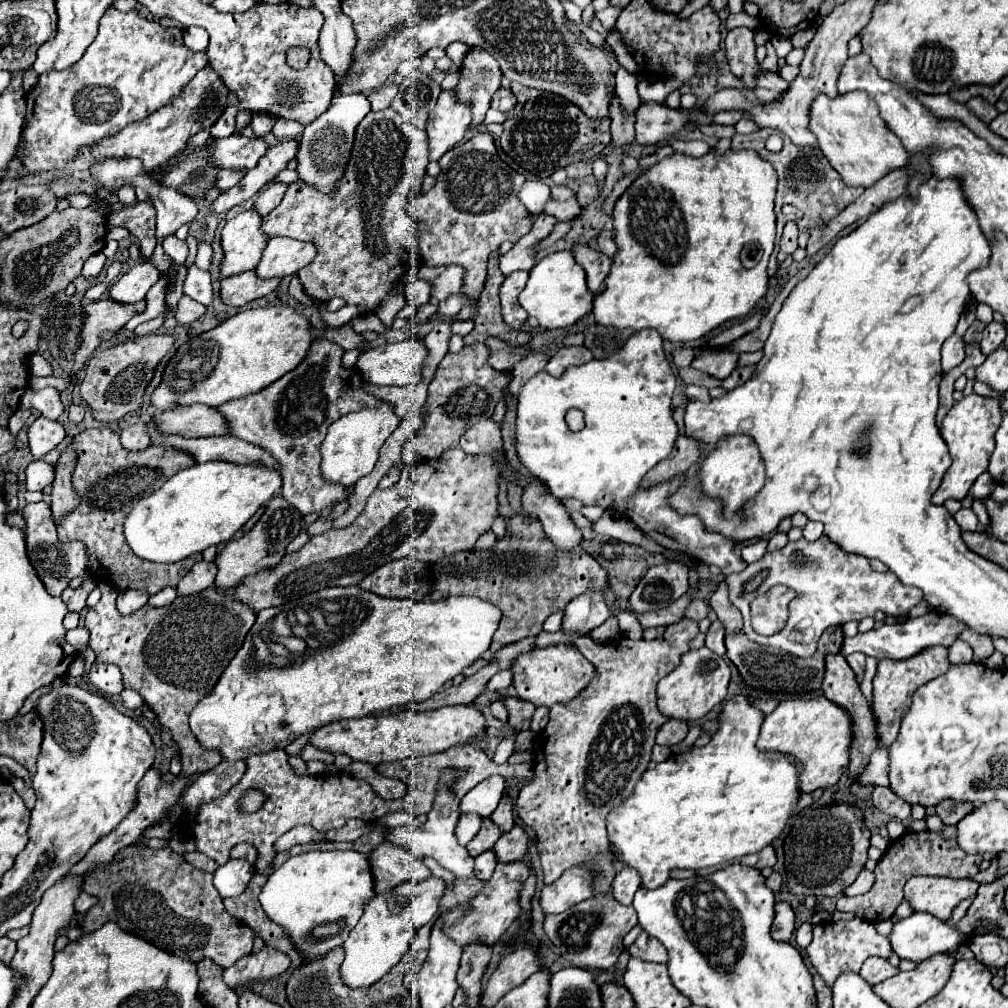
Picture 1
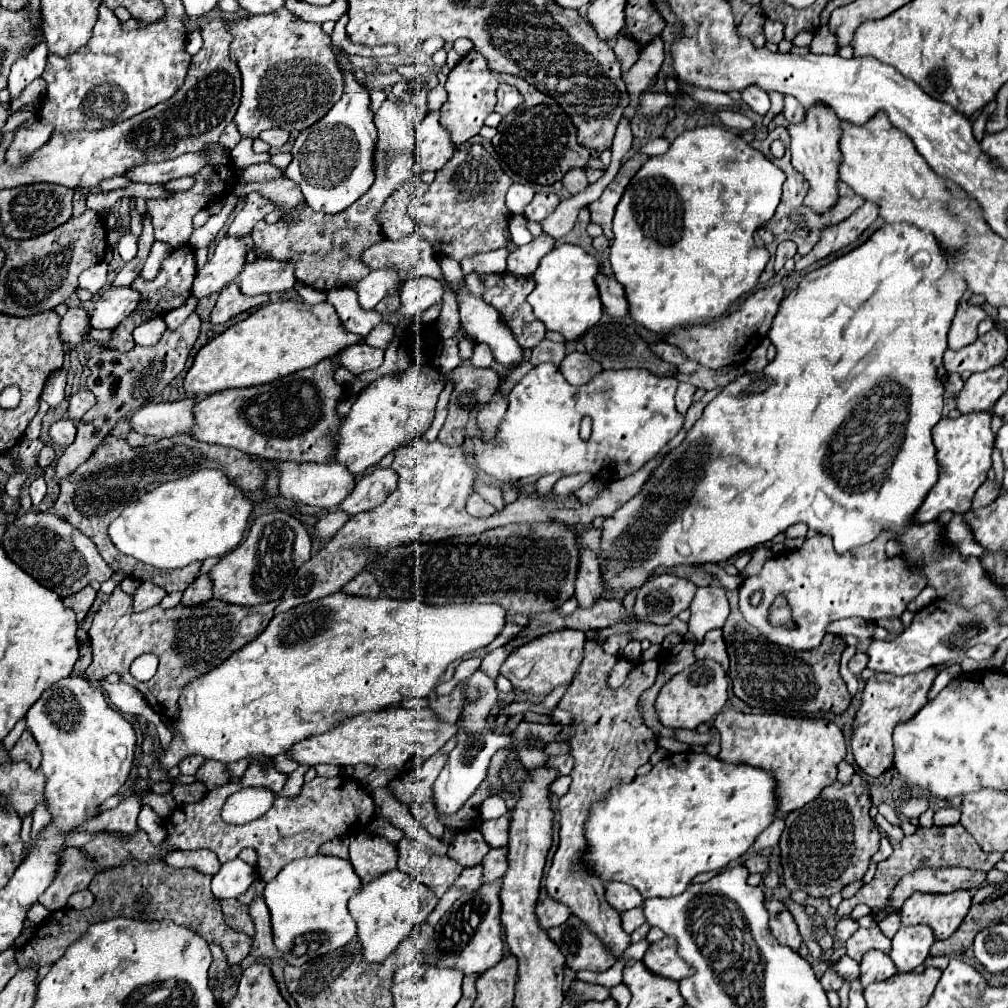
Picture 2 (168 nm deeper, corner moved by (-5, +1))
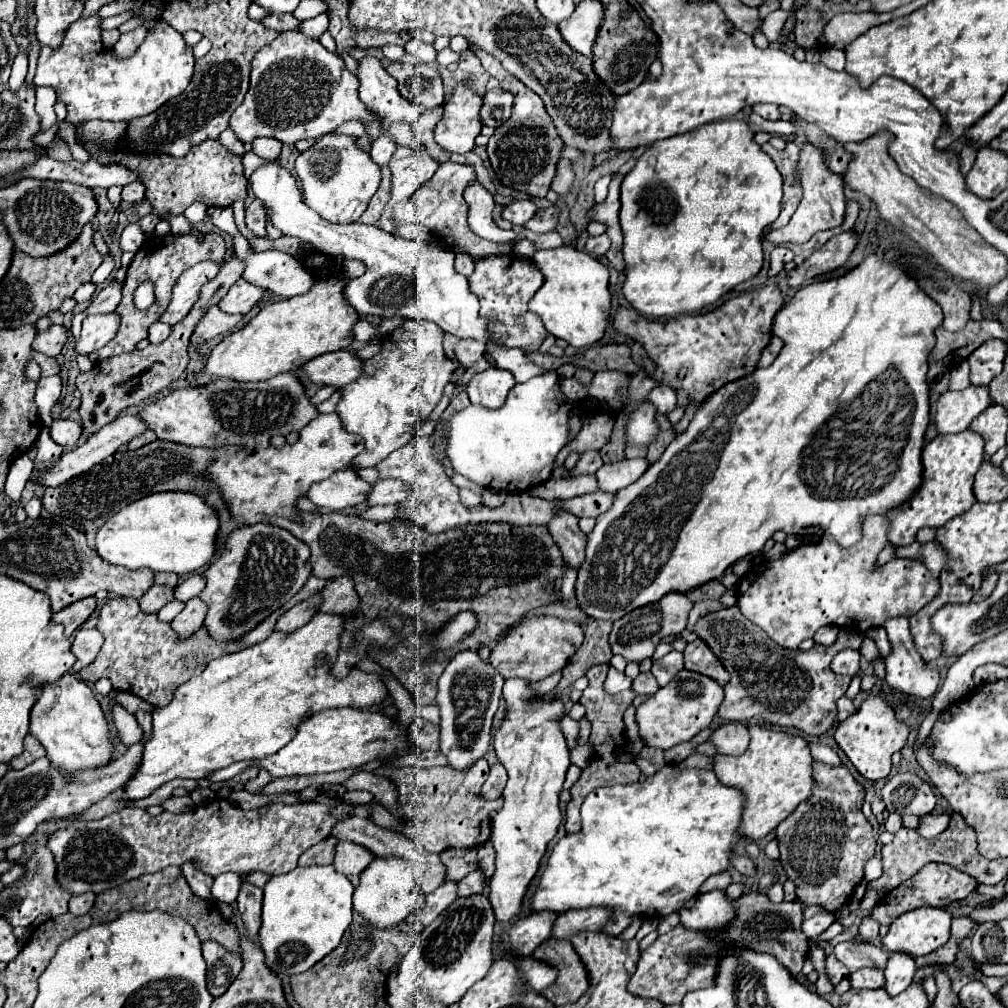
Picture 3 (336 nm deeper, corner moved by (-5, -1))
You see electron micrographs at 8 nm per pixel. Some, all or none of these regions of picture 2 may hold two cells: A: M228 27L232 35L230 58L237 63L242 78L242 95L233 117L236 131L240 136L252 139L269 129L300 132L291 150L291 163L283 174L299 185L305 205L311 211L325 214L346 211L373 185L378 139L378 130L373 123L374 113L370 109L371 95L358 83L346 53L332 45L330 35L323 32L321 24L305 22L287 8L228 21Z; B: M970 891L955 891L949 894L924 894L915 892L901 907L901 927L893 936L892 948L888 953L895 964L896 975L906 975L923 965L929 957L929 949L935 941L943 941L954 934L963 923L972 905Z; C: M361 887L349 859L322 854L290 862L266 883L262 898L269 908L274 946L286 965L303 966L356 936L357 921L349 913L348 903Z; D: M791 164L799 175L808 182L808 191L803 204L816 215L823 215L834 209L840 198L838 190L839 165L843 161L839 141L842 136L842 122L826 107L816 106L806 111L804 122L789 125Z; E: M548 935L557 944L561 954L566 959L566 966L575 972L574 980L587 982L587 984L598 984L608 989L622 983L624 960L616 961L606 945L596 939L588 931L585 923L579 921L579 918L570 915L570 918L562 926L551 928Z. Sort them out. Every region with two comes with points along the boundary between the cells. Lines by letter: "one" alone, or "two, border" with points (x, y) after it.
A: two, border (332, 45), (331, 51), (343, 75), (342, 96), (329, 111), (300, 133)
B: two, border (901, 927), (913, 924), (926, 925), (936, 940)
C: one
D: one
E: two, border (616, 962), (604, 971), (580, 970), (575, 973)

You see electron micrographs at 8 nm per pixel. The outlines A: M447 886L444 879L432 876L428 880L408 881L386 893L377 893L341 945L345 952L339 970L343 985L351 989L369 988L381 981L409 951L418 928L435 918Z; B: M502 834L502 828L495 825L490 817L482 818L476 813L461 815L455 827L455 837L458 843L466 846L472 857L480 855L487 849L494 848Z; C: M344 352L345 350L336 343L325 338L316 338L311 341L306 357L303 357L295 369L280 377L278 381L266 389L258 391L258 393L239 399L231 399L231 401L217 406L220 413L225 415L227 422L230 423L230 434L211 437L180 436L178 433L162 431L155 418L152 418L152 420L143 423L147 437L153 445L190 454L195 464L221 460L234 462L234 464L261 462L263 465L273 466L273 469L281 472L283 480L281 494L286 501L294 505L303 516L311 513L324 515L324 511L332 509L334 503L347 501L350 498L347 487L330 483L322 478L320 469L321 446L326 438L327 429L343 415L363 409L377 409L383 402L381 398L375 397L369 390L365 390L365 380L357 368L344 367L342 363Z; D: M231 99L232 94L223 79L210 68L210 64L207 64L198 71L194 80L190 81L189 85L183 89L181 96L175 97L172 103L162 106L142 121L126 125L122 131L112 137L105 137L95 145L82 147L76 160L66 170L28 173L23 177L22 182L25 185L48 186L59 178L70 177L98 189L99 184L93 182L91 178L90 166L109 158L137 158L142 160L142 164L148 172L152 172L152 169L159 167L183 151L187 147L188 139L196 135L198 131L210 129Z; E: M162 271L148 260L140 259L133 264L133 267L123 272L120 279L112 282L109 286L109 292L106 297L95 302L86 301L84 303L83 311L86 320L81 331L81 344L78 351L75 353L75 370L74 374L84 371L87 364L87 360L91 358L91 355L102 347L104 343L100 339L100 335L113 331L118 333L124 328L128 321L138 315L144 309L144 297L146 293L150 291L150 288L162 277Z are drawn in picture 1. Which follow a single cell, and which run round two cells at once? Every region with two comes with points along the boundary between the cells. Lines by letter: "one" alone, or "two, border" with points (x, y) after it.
A: one
B: two, border (483, 818), (479, 829), (467, 845)
C: two, border (230, 434), (264, 449), (278, 463), (279, 469)
D: one
E: two, border (106, 296), (120, 302), (135, 302), (141, 299), (143, 301)

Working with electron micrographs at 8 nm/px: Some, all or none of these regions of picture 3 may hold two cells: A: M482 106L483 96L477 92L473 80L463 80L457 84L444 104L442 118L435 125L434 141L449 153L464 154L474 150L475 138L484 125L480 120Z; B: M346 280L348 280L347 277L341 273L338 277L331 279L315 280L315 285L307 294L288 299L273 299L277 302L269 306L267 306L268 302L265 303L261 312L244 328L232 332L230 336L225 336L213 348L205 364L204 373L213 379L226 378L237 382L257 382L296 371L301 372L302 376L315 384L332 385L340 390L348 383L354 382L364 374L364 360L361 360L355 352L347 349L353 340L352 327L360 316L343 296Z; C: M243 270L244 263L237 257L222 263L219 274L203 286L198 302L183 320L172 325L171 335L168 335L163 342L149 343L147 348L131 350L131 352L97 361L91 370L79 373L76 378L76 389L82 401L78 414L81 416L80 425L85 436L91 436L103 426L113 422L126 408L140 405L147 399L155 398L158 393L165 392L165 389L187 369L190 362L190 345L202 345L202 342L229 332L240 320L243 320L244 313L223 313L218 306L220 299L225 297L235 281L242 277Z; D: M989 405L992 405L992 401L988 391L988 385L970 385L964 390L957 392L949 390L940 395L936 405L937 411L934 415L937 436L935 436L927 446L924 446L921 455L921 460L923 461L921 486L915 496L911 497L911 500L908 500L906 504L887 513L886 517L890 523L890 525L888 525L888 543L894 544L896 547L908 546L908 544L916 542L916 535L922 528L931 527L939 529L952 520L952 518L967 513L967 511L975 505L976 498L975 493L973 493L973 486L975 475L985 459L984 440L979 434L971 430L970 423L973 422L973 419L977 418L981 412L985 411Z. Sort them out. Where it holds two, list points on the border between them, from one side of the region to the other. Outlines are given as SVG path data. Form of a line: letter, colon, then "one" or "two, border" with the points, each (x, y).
A: one
B: two, border (346, 349), (336, 349), (321, 353), (307, 361), (300, 368), (301, 371)
C: two, border (217, 305), (213, 305), (200, 318), (190, 335), (191, 344)
D: two, border (969, 427), (955, 433), (937, 433)

